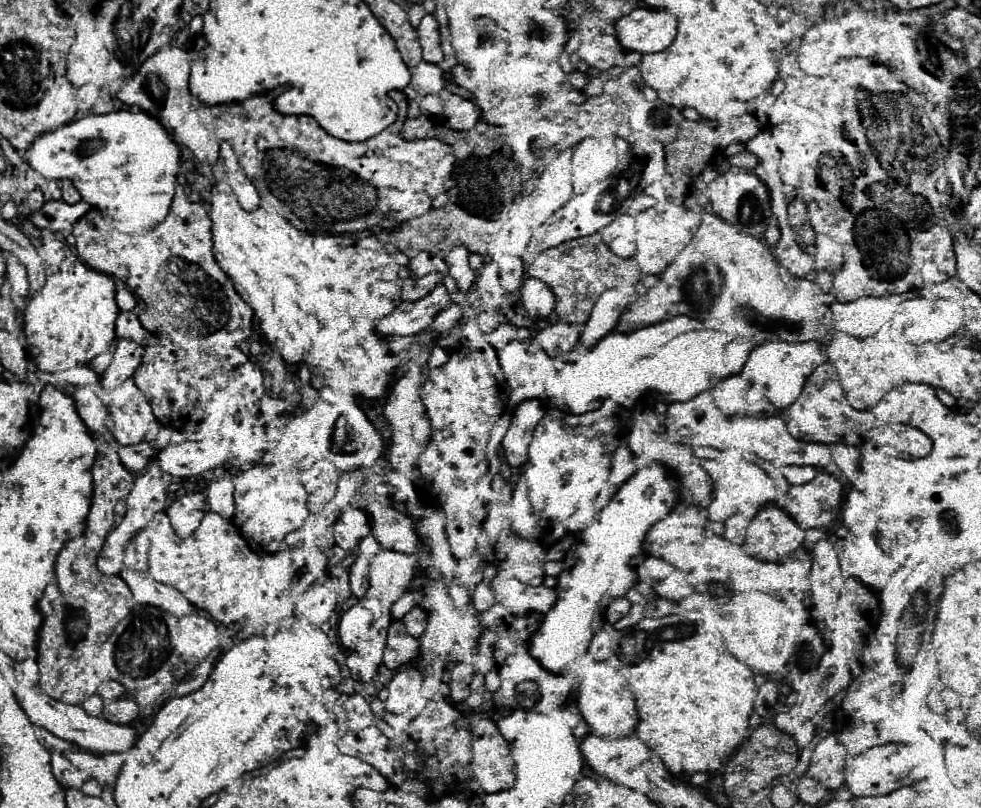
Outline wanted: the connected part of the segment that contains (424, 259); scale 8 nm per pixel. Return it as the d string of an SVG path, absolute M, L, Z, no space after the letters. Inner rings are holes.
M418 252L410 258L412 262L412 268L414 268L414 274L416 276L424 276L424 274L430 274L434 270L434 264L432 264L432 258L426 254L426 252Z

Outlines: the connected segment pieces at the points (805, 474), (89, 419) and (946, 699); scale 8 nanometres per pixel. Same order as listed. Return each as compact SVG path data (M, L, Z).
M780 466L780 472L790 484L806 484L818 474L814 466Z
M90 386L74 388L70 396L72 396L74 408L76 408L80 420L86 424L86 428L92 432L102 432L102 428L106 424L106 408L100 402L100 398L90 390Z
M942 690L942 692L940 692L940 704L942 704L946 710L958 708L958 706L960 706L960 696L958 696L956 692L952 692L952 690Z

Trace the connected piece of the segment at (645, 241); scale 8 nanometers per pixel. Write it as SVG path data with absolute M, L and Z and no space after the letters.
M656 184L644 189L644 194L654 200L654 206L642 212L636 218L636 254L634 260L644 274L660 276L666 266L674 260L674 256L690 242L694 232L698 230L700 216L684 206L674 204L674 192L659 192Z

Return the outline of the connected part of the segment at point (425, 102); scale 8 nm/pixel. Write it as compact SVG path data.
M424 96L420 100L420 112L422 114L440 114L442 106L438 102L438 96Z

